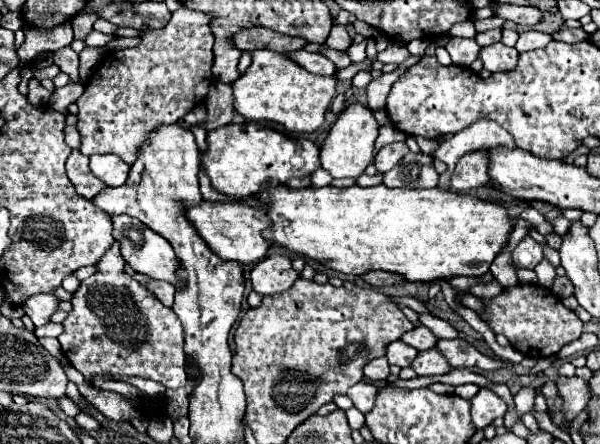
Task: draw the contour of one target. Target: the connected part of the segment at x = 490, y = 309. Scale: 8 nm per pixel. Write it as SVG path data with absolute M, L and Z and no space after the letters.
M529 285L505 289L495 299L485 301L485 311L481 317L495 333L503 333L517 351L533 359L555 355L563 345L579 339L583 329L583 321L571 309L567 309L559 297L555 297L549 289Z

